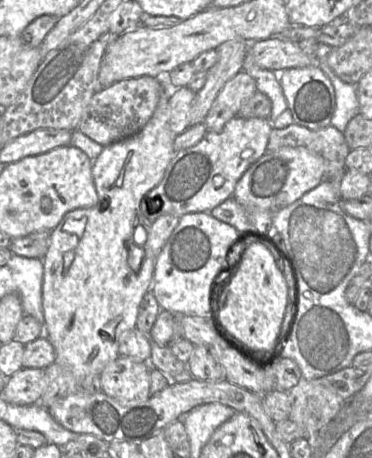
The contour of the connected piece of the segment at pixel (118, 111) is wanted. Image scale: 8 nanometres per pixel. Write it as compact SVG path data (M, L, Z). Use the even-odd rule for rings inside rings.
M151 76L129 78L116 82L91 98L77 129L102 146L129 138L140 132L151 119L162 89L161 80Z

